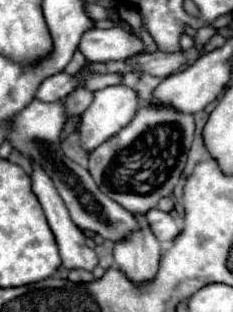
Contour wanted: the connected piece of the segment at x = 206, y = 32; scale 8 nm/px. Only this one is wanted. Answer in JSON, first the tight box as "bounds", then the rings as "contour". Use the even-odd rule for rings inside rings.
{"bounds":[194,26,217,56],"contour":[[[211,26],[202,27],[199,30],[197,30],[196,35],[194,37],[194,41],[195,41],[196,48],[199,50],[199,56],[205,54],[205,52],[203,51],[204,45],[216,33],[217,30]]]}

